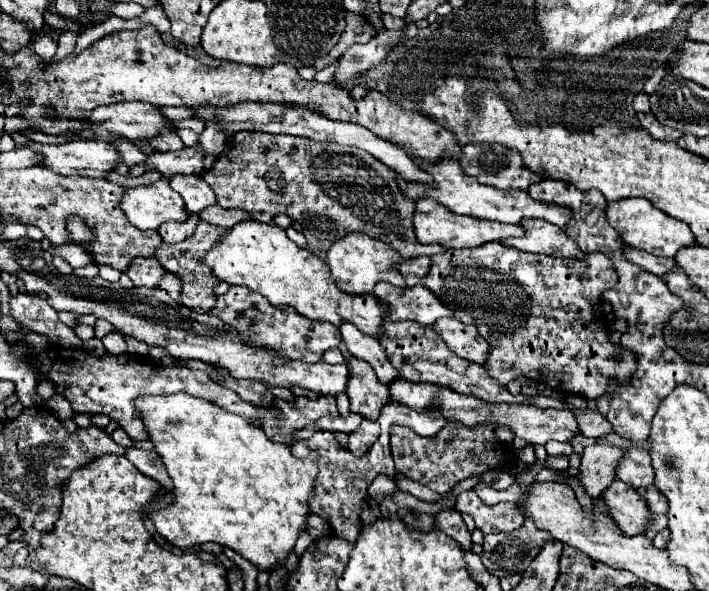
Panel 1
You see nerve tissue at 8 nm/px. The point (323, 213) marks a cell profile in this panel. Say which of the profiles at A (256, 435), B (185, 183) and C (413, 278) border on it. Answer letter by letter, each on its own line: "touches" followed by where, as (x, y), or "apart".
A: apart
B: touches (210, 187)
C: touches (415, 257)

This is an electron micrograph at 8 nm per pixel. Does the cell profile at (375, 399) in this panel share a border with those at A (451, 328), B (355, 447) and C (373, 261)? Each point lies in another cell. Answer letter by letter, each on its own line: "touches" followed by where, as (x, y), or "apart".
A: apart
B: touches (369, 420)
C: apart

